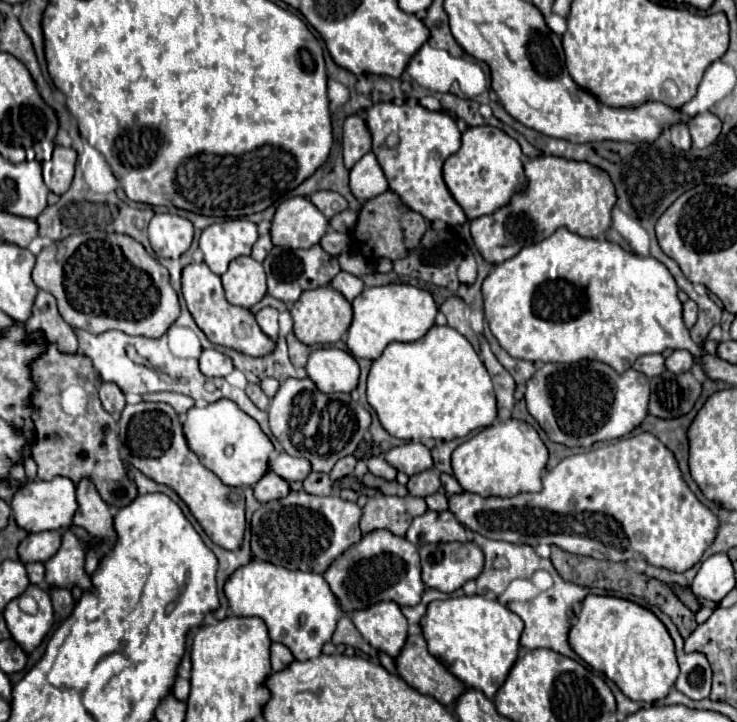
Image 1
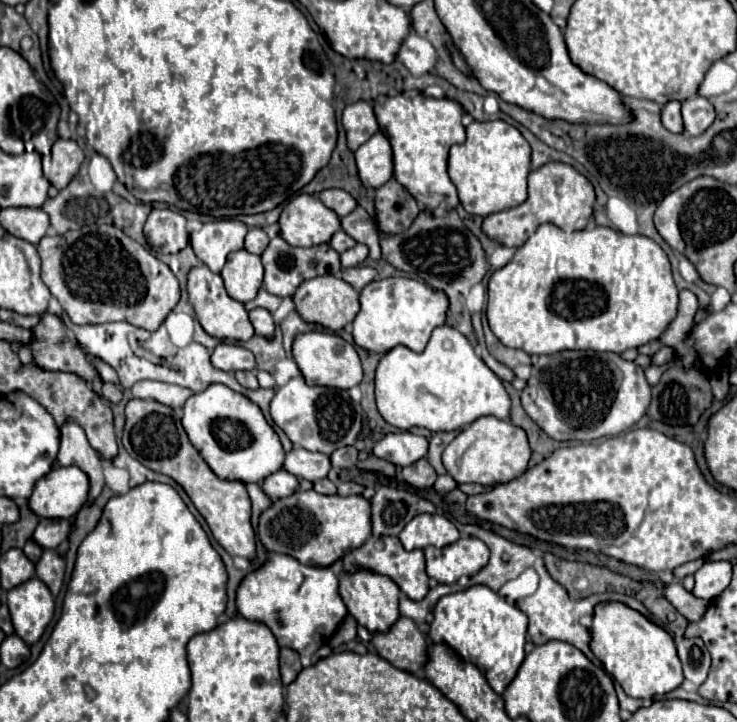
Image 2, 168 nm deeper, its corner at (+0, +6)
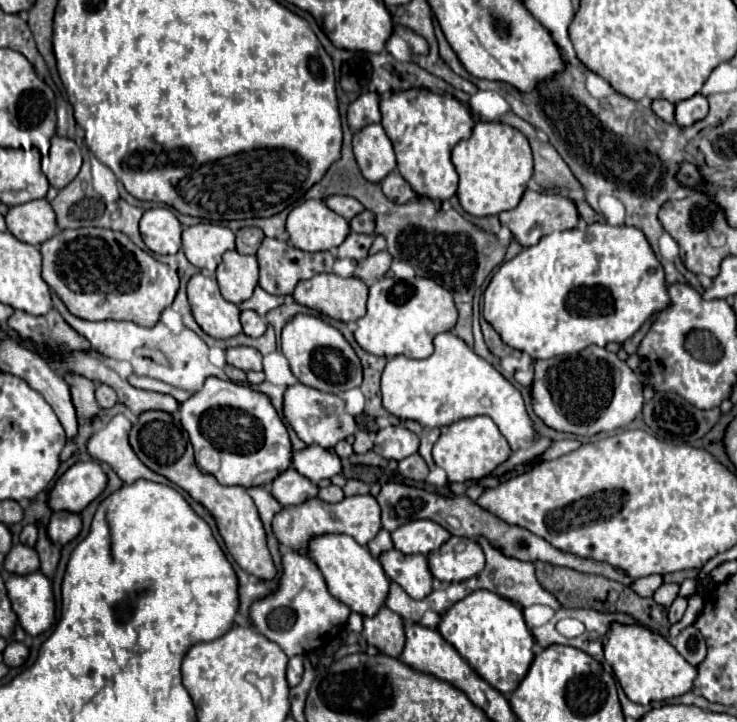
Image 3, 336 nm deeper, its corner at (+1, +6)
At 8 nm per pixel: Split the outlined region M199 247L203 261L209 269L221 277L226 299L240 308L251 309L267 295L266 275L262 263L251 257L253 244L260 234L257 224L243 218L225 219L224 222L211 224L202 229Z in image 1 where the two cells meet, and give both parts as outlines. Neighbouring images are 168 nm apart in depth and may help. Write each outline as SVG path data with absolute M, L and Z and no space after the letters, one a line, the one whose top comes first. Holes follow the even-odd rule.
M243 218L225 219L224 222L211 224L202 229L201 238L199 238L199 247L203 252L203 261L209 269L221 276L228 270L230 262L239 256L252 254L253 244L257 242L260 234L257 230L257 224Z
M251 255L234 258L220 277L226 299L233 306L251 309L267 295L265 270Z

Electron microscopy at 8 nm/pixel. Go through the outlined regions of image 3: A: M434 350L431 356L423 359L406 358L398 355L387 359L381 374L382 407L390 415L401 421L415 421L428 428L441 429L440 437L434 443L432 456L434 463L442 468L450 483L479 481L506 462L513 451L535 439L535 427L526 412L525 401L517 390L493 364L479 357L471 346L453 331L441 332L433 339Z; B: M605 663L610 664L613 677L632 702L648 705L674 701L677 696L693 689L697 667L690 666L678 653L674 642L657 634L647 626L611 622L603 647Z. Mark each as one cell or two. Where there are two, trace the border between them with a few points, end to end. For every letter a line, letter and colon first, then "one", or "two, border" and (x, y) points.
A: two, border (441, 429), (464, 417), (479, 414), (487, 415), (494, 422), (512, 451)
B: one

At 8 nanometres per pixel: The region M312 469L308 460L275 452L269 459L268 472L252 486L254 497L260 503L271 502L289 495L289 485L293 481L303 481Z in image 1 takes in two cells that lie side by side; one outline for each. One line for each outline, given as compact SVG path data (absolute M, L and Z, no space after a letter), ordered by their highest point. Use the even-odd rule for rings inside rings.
M284 451L275 452L269 459L268 470L275 472L287 482L303 481L312 469L308 460L286 454Z
M268 470L268 472L257 481L257 484L252 486L252 489L257 501L267 503L288 496L290 492L289 485L290 482L283 480L283 478L275 474L275 472Z

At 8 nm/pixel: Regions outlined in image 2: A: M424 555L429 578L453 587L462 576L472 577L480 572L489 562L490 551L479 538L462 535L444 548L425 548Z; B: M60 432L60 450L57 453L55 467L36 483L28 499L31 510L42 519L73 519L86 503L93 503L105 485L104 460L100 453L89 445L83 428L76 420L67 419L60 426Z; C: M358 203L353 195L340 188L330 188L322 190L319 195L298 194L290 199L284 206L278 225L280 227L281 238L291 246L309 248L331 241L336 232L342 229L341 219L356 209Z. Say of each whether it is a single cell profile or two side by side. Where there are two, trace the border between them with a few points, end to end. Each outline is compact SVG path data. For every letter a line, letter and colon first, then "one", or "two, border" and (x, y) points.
A: one
B: two, border (55, 466), (76, 465), (88, 477), (88, 502)
C: two, border (318, 195), (328, 206), (340, 217)

